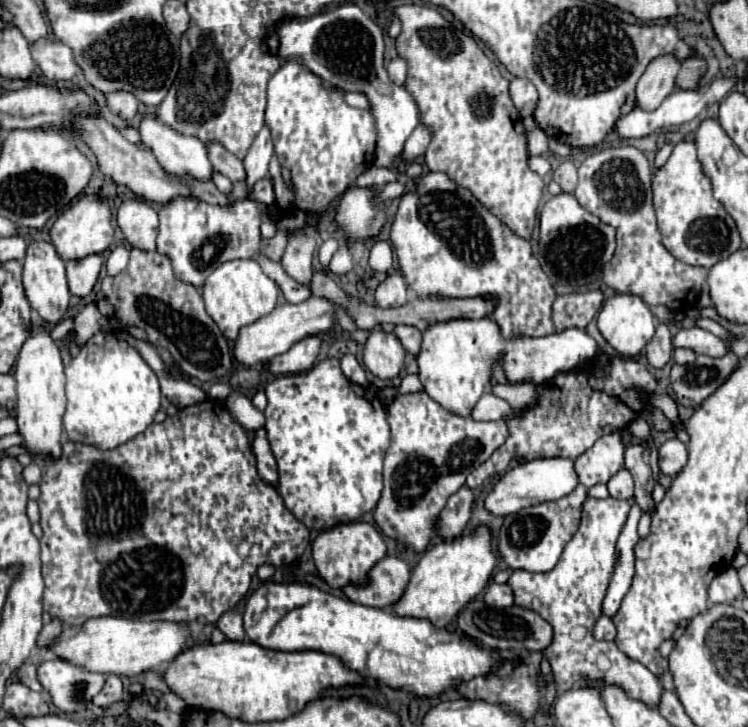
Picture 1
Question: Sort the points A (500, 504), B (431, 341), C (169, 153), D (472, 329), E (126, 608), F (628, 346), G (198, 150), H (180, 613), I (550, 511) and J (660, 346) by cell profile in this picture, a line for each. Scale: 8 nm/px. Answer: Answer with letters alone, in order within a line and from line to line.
A
B D
C G
E H
F
I
J

